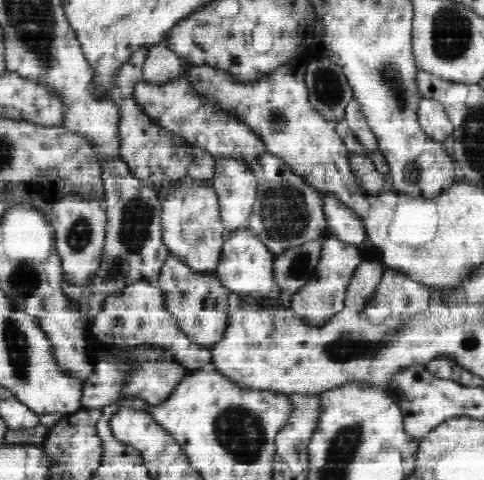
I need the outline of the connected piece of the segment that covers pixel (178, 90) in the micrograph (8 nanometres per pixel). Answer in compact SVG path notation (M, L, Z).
M185 74L160 85L141 81L136 84L132 97L157 124L175 133L181 140L207 150L214 159L227 156L250 162L265 153L264 141L260 136L248 128L235 112L220 108L215 100L208 100L204 93L196 92Z

